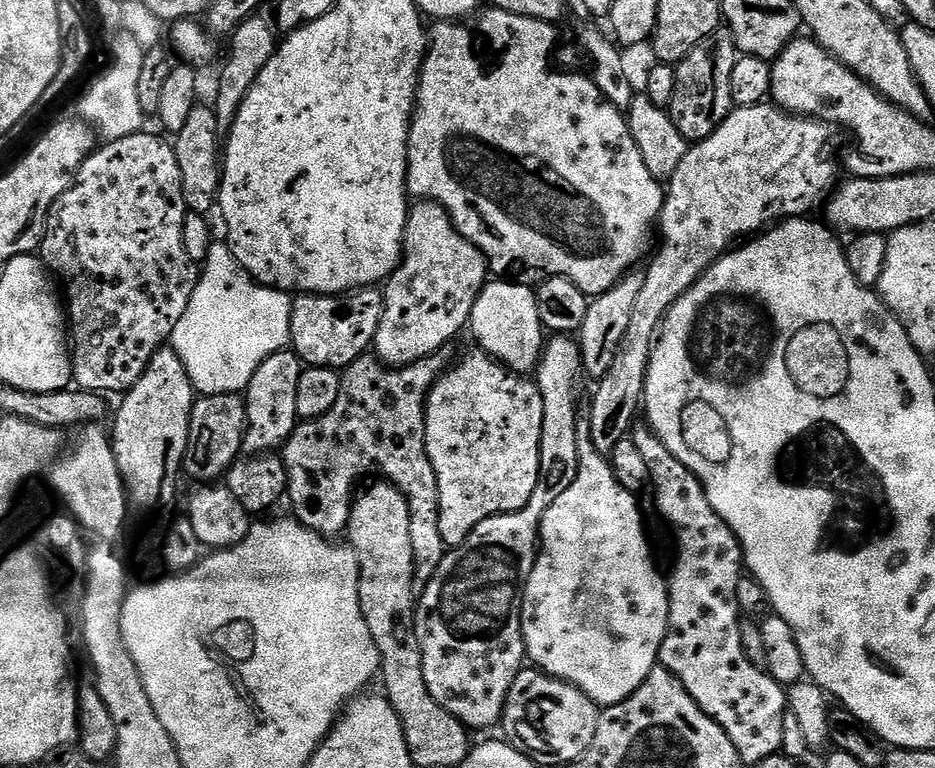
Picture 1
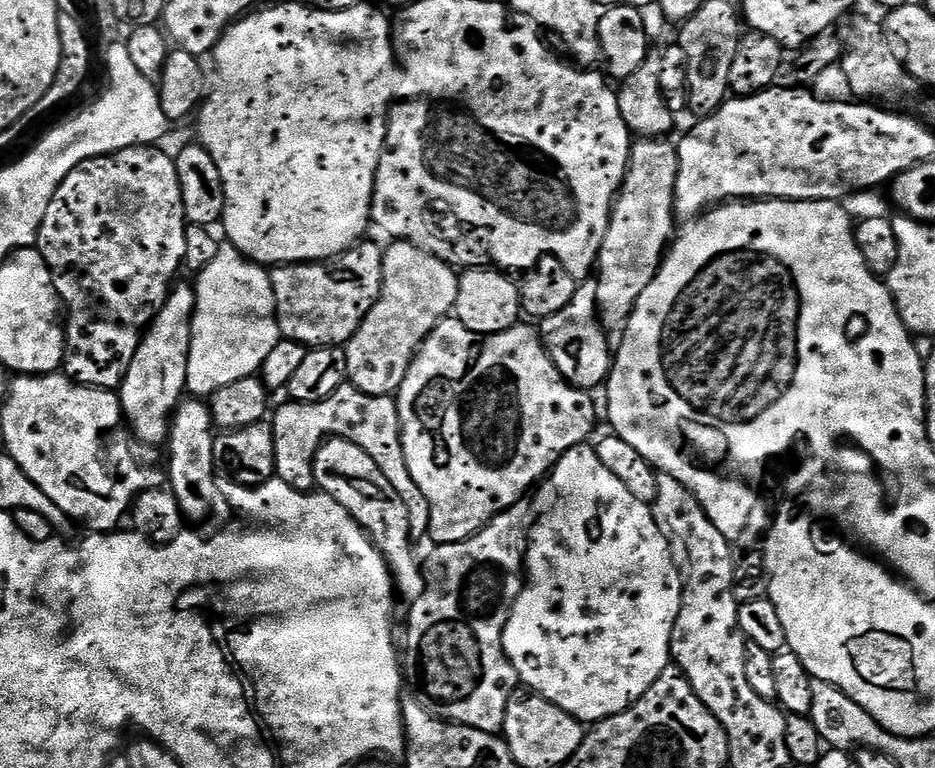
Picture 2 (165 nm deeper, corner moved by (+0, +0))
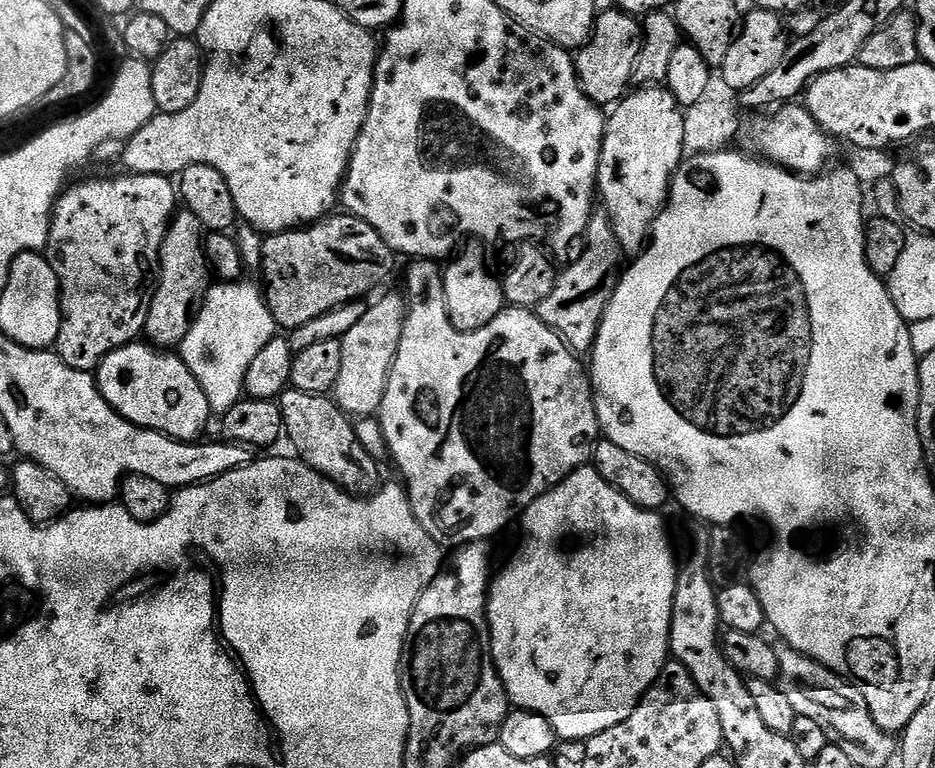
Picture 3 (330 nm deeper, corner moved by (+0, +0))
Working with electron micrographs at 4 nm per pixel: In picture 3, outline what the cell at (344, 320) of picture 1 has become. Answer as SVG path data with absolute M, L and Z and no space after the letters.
M329 214L314 224L292 228L288 232L273 232L263 237L259 267L264 268L262 284L266 289L268 309L277 329L291 330L298 326L306 326L306 322L314 322L314 318L322 318L322 314L338 306L367 297L367 292L374 291L387 278L388 271L392 268L394 253L386 246L378 230L374 230L374 226L370 226L359 216L336 215Z

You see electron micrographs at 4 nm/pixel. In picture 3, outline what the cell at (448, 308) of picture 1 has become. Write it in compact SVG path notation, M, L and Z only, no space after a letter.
M384 296L377 304L369 303L366 314L362 314L362 319L350 329L350 334L346 334L340 341L342 374L338 374L334 399L337 406L348 413L349 417L372 418L380 411L392 363L402 342L406 300L401 296Z

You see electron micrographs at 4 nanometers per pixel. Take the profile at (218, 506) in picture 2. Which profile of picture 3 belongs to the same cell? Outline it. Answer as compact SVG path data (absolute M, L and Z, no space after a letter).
M133 342L126 347L112 351L103 359L95 372L96 384L100 393L111 408L119 414L126 416L132 424L140 428L149 428L161 432L164 436L172 436L176 440L196 442L201 439L204 427L208 424L208 416L213 410L206 402L206 394L199 386L194 374L190 373L183 359L172 352L156 349L144 342Z

